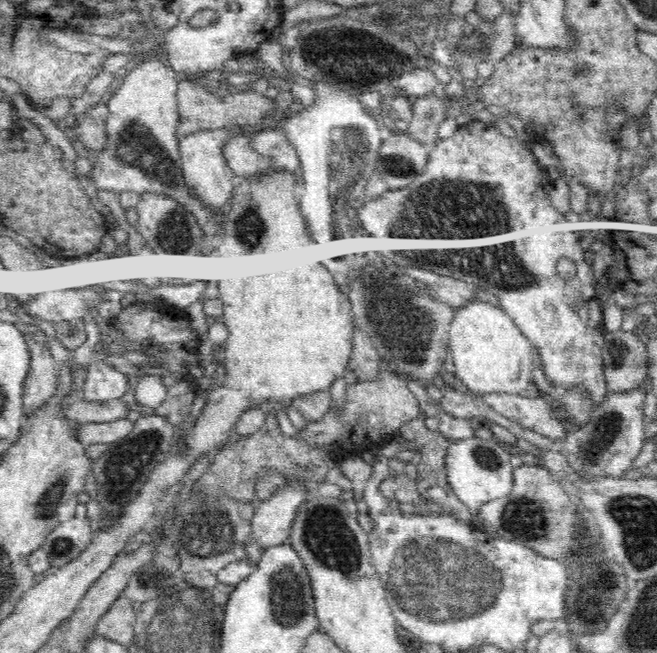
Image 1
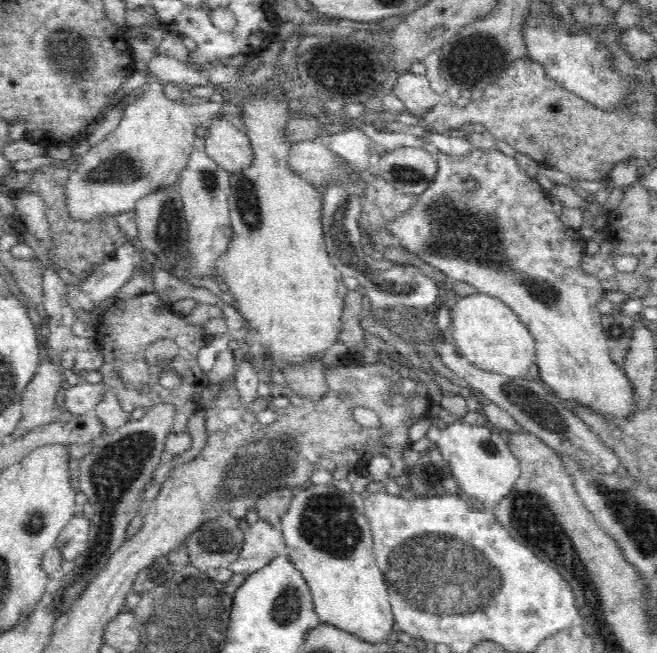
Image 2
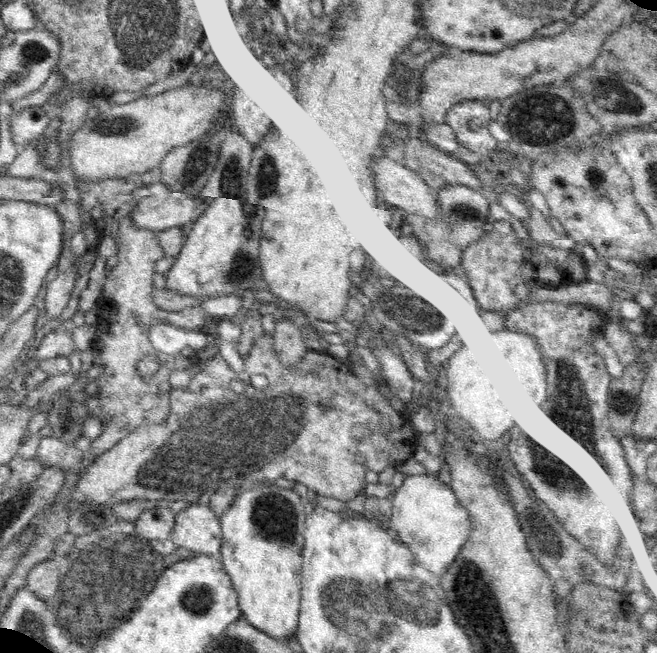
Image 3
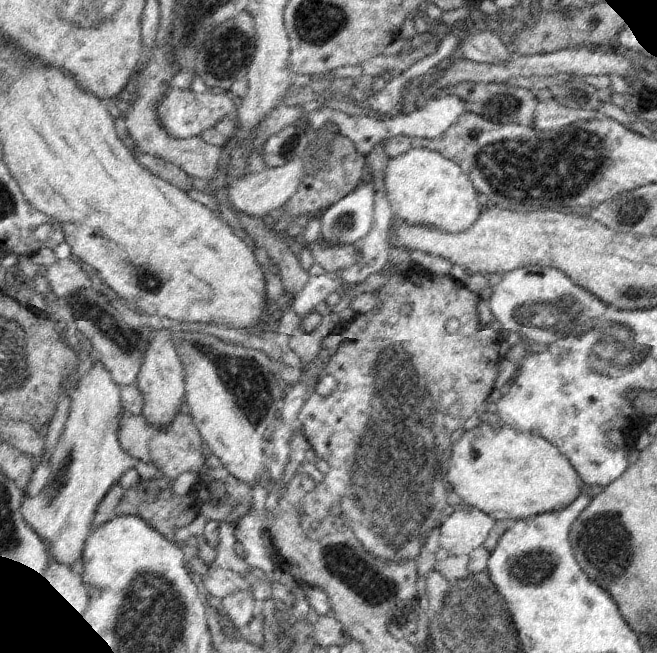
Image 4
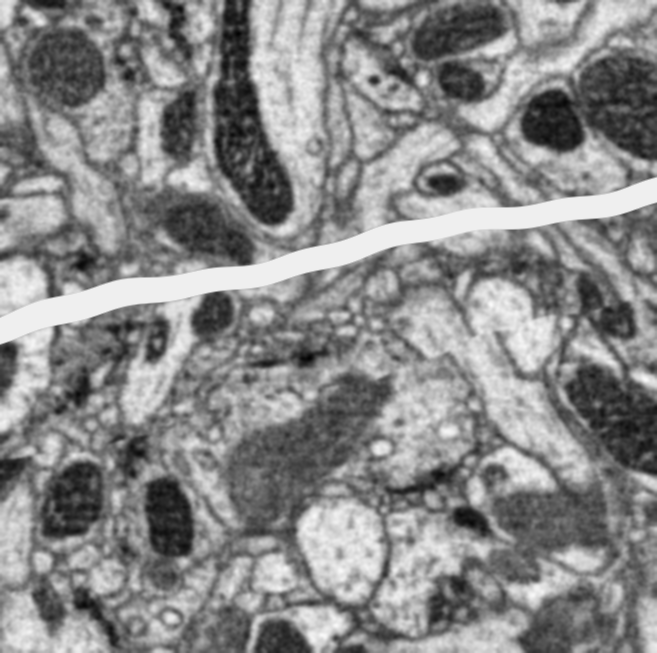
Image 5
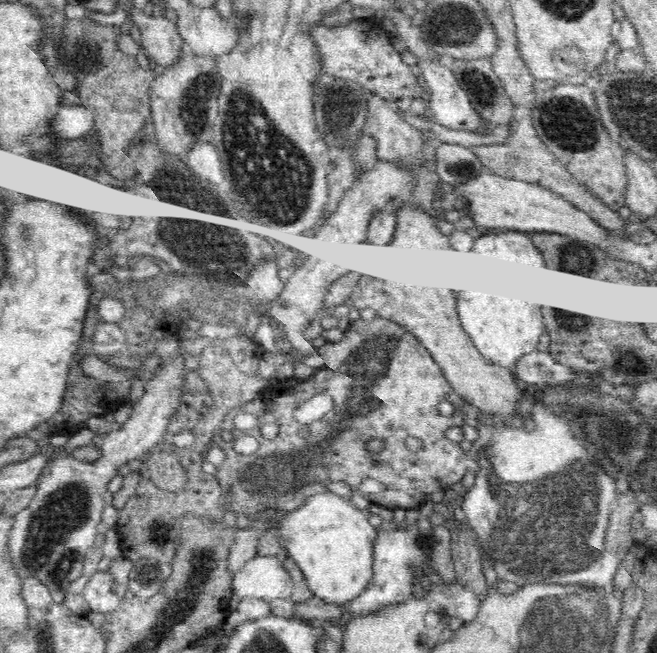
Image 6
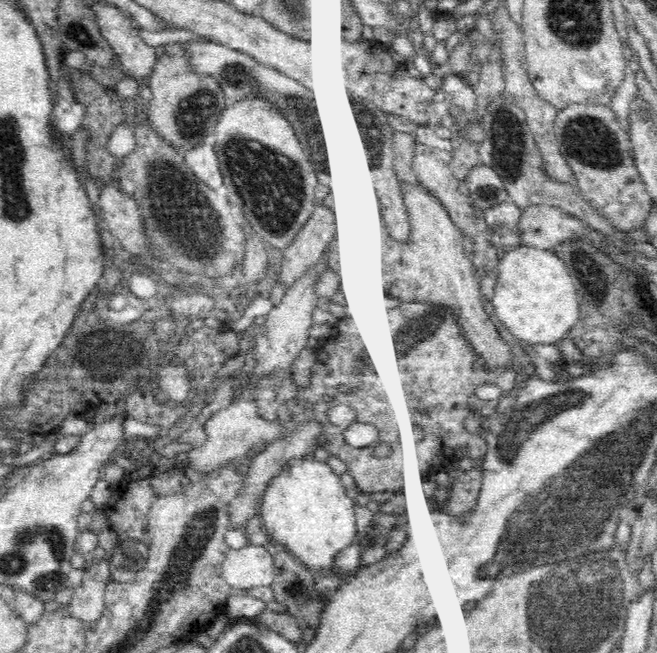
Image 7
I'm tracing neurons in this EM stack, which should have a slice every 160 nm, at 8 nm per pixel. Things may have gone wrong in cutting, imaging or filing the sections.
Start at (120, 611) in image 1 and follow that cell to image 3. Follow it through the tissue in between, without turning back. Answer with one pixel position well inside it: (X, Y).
(44, 581)

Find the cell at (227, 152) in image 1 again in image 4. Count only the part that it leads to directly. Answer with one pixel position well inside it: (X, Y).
(65, 276)

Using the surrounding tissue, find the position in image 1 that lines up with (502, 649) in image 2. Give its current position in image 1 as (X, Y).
(502, 651)

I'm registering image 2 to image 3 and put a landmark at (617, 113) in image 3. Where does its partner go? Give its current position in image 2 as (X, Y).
(547, 41)

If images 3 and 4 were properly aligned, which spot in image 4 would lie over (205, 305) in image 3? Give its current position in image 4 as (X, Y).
(261, 426)

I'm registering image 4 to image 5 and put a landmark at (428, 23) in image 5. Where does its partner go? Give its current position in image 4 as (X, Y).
(168, 45)

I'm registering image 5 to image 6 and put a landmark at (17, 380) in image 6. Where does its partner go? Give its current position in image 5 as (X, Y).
(1, 378)

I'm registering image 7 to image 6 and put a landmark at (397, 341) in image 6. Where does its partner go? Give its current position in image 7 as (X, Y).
(420, 331)

